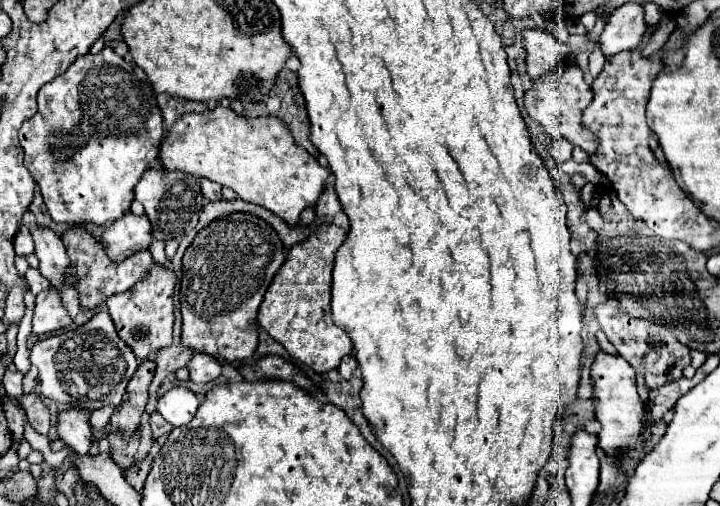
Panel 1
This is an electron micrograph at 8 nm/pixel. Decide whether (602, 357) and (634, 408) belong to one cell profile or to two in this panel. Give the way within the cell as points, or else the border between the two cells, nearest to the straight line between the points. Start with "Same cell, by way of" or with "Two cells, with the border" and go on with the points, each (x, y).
Same cell, by way of (613, 384)

